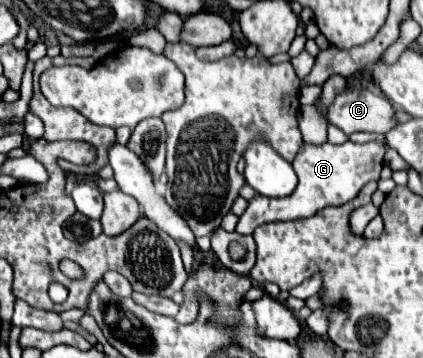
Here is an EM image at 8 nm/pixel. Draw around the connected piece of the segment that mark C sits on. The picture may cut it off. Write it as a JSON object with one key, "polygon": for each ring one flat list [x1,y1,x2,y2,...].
{"polygon":[[354,86,348,88,344,94,338,94,332,106,328,108,326,118,330,124,338,126,346,134,384,134,398,124,394,106,384,96,378,96,362,86]]}

